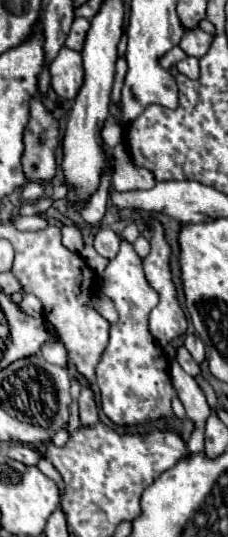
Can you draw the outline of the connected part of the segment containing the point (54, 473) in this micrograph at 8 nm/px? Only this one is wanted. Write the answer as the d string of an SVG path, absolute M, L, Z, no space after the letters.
M41 457L40 461L37 464L37 467L45 473L45 475L51 477L55 483L57 483L57 486L60 489L61 495L65 492L65 483L63 483L63 479L61 475L59 475L59 472L51 465L51 463L44 457Z

